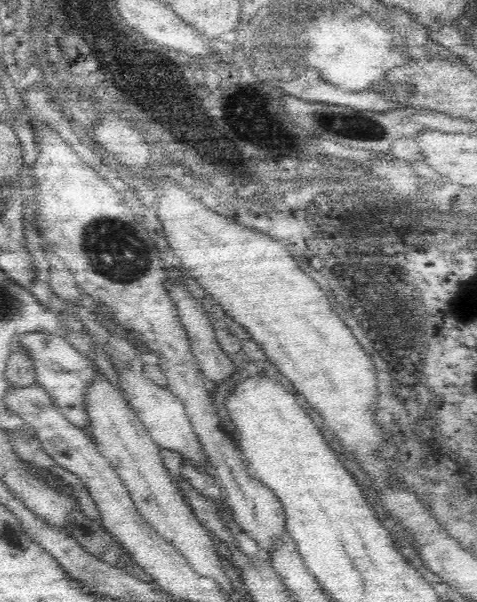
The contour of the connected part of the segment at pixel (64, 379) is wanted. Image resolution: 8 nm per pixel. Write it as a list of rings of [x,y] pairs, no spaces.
[[[47,332],[26,333],[17,339],[16,344],[33,362],[37,385],[49,394],[53,406],[57,406],[61,416],[79,430],[90,433],[87,429],[92,426],[92,423],[86,407],[86,393],[92,383],[103,377],[94,362],[94,355],[85,355],[69,344],[65,337]]]

